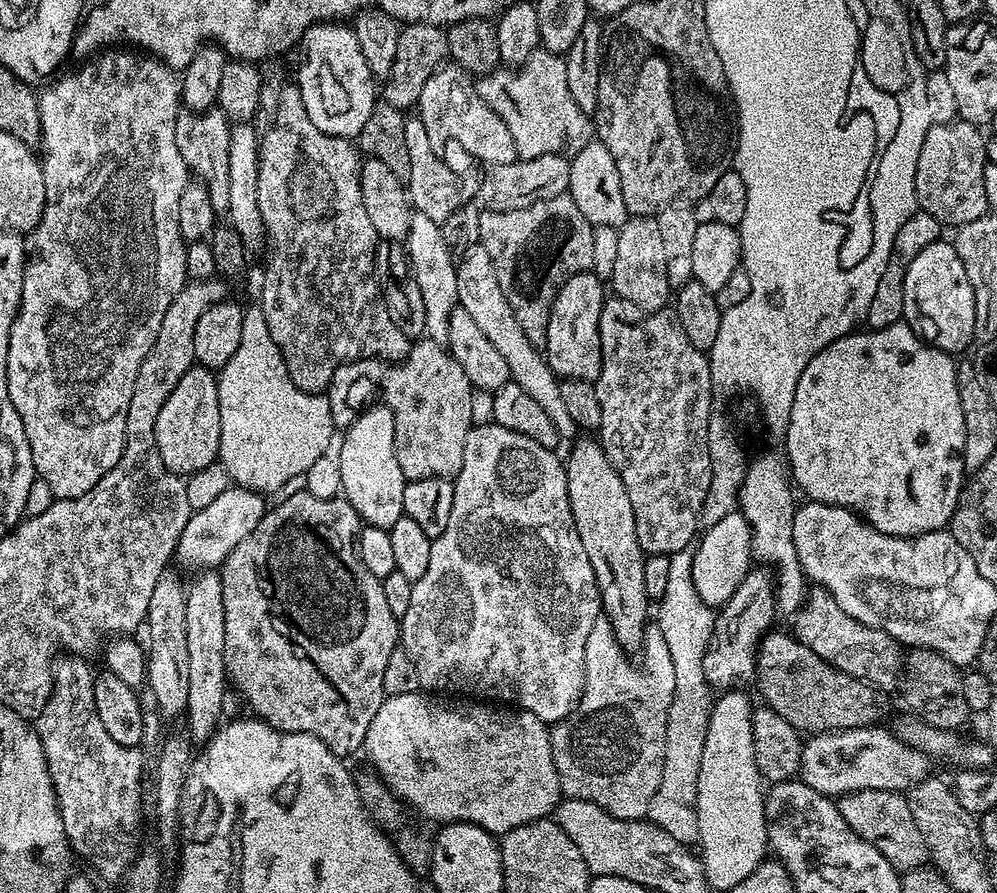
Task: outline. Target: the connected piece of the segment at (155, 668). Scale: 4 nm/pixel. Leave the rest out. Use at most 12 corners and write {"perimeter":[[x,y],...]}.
{"perimeter":[[165,570],[150,597],[146,686],[165,721],[190,698],[186,584]]}

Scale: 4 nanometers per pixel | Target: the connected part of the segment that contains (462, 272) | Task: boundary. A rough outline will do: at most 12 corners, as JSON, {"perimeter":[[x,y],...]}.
{"perimeter":[[480,243],[459,257],[459,307],[561,438],[578,429],[560,380],[522,334]]}

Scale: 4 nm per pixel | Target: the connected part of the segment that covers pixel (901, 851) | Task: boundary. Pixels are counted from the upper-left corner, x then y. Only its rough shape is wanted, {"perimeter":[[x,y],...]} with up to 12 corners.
{"perimeter":[[903,791],[839,797],[846,826],[903,874],[929,863]]}

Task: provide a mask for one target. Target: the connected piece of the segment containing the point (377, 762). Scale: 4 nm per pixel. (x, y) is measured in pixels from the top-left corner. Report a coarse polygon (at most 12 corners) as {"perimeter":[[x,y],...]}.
{"perimeter":[[385,696],[362,752],[428,822],[497,838],[562,799],[549,725]]}

